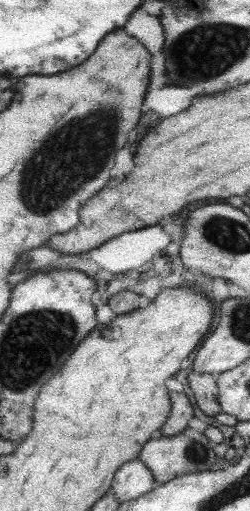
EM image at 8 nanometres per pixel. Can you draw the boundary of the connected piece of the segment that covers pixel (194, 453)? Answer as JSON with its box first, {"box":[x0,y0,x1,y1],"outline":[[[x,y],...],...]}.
{"box":[137,428,218,485],"outline":[[[186,428],[174,437],[155,435],[154,438],[142,445],[137,458],[152,473],[155,485],[165,483],[177,476],[209,470],[218,460],[213,453],[211,443],[201,433],[190,428]]]}

